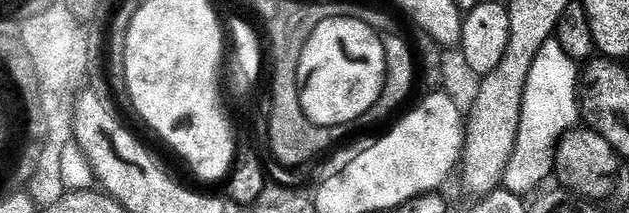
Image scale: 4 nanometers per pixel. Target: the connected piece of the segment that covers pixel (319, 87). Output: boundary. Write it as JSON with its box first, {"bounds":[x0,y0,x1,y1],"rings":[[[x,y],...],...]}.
{"bounds":[302,17,387,128],"rings":[[[338,17],[318,24],[316,38],[334,43],[317,51],[306,82],[304,78],[302,107],[317,126],[343,128],[349,122],[357,123],[378,106],[387,89],[387,48],[383,35],[358,19]]]}

